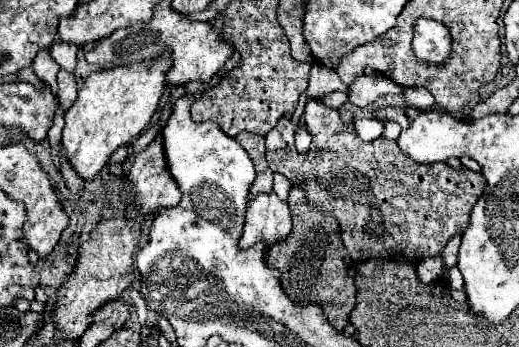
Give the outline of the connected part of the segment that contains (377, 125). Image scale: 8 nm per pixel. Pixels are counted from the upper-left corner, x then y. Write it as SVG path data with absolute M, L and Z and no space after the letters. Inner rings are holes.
M368 117L368 119L358 119L354 121L356 125L356 131L358 135L364 139L364 141L372 141L372 139L378 139L384 131L384 121L380 119L374 119L374 117Z

